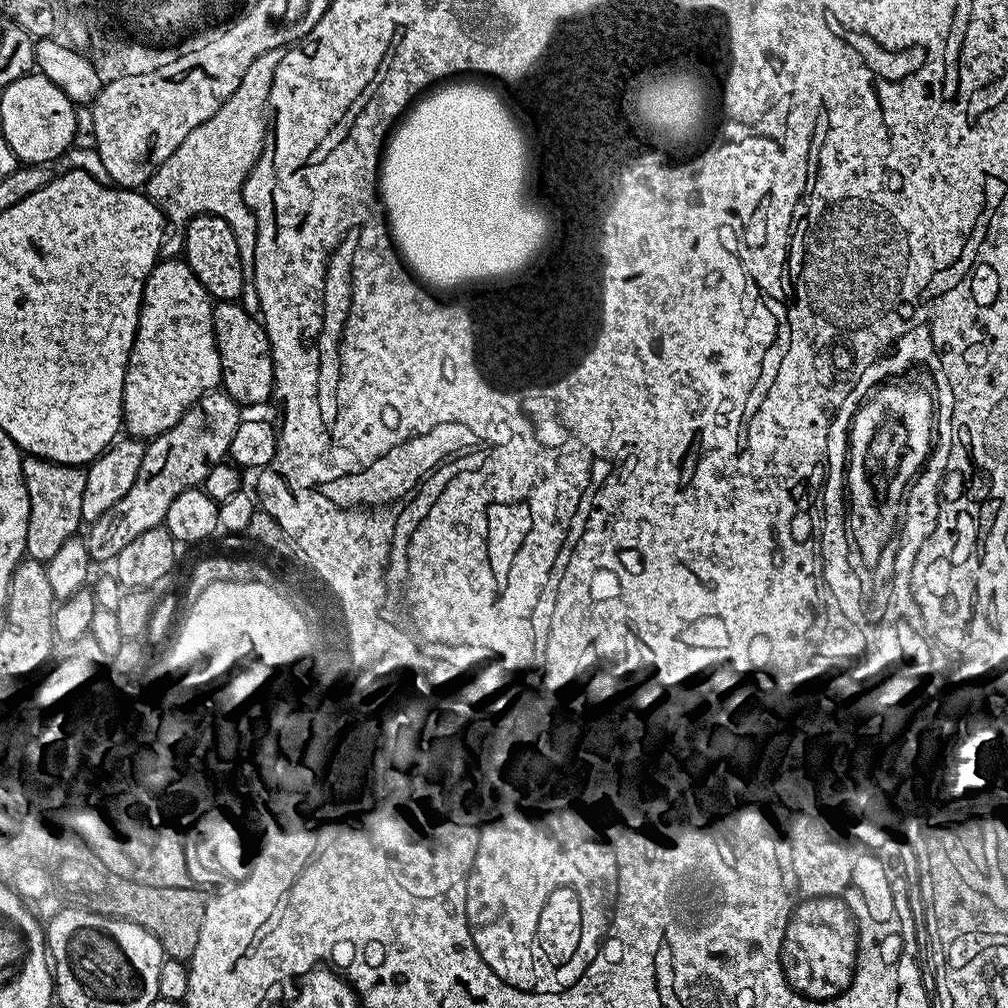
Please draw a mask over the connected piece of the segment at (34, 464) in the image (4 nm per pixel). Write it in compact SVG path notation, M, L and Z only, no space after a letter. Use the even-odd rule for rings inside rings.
M28 456L22 466L26 490L30 494L30 518L26 530L26 556L46 562L82 527L82 494L86 490L87 471L74 464L55 464L39 456Z

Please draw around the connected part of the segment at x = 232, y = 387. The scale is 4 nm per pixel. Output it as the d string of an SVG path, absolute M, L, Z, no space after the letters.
M222 300L212 310L212 329L216 348L220 351L220 384L237 406L264 404L274 396L272 351L263 323L255 315L252 317L242 305L240 302Z

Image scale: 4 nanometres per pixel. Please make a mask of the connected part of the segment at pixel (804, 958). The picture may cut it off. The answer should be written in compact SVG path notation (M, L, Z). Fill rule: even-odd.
M824 900L824 904L804 904L804 908L796 905L779 944L785 978L793 987L800 984L804 992L828 999L848 980L848 968L852 968L852 924L848 924L848 912L840 904ZM824 968L832 968L832 976L824 976Z

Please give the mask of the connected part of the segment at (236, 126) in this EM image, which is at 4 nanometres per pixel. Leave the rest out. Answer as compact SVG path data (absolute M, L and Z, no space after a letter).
M273 51L262 54L261 57L257 57L254 62L251 62L247 67L245 74L242 76L242 80L238 83L238 88L234 90L234 94L231 94L227 101L217 110L215 114L208 121L202 122L196 129L192 130L190 134L186 135L185 141L182 142L174 154L170 155L170 158L166 158L161 165L158 165L156 171L152 173L146 183L146 195L159 206L161 212L164 213L167 223L180 224L179 226L187 225L189 220L193 220L195 216L217 216L218 218L226 218L226 222L230 226L230 230L234 230L234 238L238 238L238 254L242 254L242 270L244 271L245 281L251 282L254 278L254 250L256 249L256 216L246 206L244 201L244 182L248 179L248 173L252 171L252 168L258 163L262 153L266 148L266 124L264 128L264 112L266 116L266 109L268 108L268 95L270 94L270 86L277 83L274 78L274 70L280 68L282 56L279 51Z

